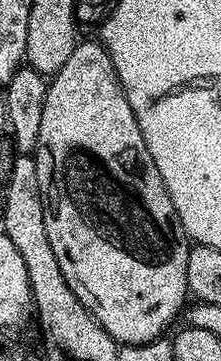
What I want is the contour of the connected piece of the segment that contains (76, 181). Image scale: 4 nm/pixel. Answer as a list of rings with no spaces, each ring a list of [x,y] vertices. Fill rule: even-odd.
[[[91,40],[76,43],[73,54],[65,61],[65,66],[50,77],[42,110],[40,136],[37,138],[34,158],[37,162],[37,183],[41,185],[41,202],[45,210],[45,230],[49,233],[49,246],[53,246],[53,254],[57,258],[57,266],[61,266],[61,274],[65,274],[65,282],[69,282],[69,290],[77,294],[81,306],[97,318],[97,322],[115,339],[116,344],[144,344],[150,340],[158,340],[175,319],[180,319],[189,300],[187,290],[187,271],[189,270],[189,250],[192,245],[186,230],[175,213],[173,202],[169,198],[169,190],[165,190],[165,182],[145,146],[145,138],[141,134],[141,126],[137,126],[137,118],[123,93],[123,87],[115,73],[113,62],[102,43]]]

